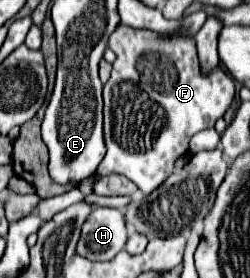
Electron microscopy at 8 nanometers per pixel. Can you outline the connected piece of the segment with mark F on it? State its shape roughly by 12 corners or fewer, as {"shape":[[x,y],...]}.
{"shape":[[118,25],[96,173],[142,193],[234,101],[192,37]]}

